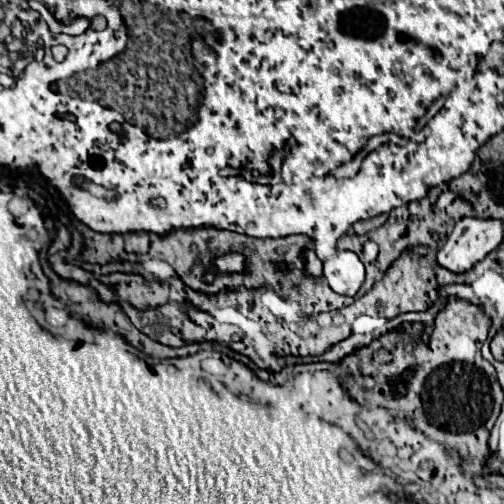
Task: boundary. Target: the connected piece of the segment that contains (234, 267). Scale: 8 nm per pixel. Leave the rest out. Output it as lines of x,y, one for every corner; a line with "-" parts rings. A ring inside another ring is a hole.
227,254
227,256
221,256
215,260
215,266
221,272
241,272
243,264
245,264
243,254

